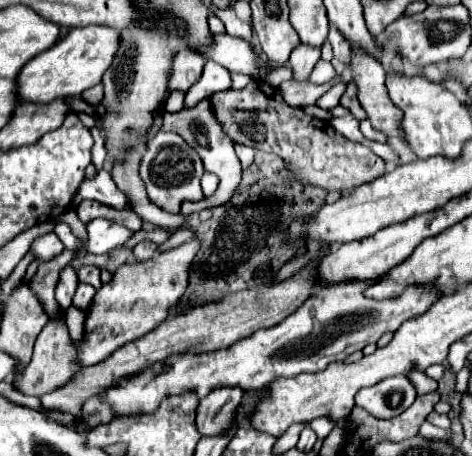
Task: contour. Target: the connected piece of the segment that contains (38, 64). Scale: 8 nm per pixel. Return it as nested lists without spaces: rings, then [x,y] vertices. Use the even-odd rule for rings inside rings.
[[[90,25],[90,27],[76,27],[70,29],[54,47],[46,53],[34,57],[18,75],[18,95],[24,103],[38,103],[38,101],[54,101],[58,97],[80,97],[84,89],[90,89],[102,81],[102,75],[114,61],[120,45],[120,31],[106,25]]]

